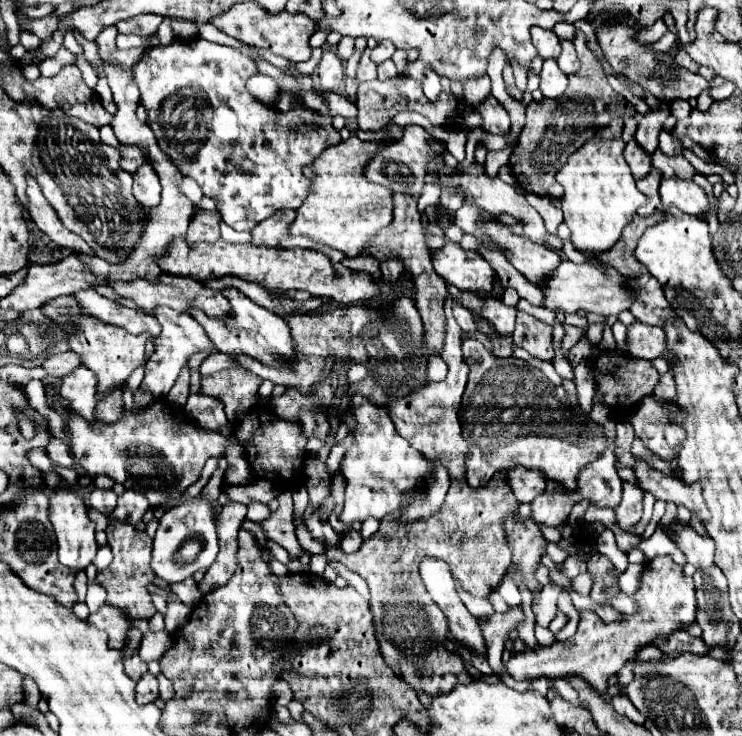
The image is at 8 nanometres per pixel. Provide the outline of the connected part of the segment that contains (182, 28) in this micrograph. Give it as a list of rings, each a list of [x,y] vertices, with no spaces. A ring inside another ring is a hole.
[[[173,21],[173,23],[171,23],[171,29],[173,29],[173,33],[175,33],[177,37],[181,37],[181,39],[189,39],[189,37],[197,37],[197,35],[199,35],[197,25],[191,23],[191,21]]]

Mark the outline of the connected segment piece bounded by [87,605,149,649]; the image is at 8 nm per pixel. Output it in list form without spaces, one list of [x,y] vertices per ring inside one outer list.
[[[103,605],[101,611],[91,613],[87,621],[89,621],[89,625],[97,627],[99,631],[107,631],[109,633],[109,645],[113,645],[113,649],[121,649],[123,647],[125,633],[131,627],[131,623],[133,623],[133,627],[139,627],[139,630],[143,631],[143,633],[149,631],[145,619],[135,619],[133,621],[131,617],[127,617],[125,611],[115,609],[111,605]]]

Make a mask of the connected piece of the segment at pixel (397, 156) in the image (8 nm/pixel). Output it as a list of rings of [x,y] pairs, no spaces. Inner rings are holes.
[[[419,125],[403,127],[403,135],[395,141],[389,141],[385,147],[381,147],[377,151],[377,155],[367,163],[365,177],[369,177],[371,181],[379,181],[379,183],[383,181],[383,185],[387,185],[391,191],[409,193],[409,195],[415,195],[415,197],[421,195],[423,185],[425,185],[425,165],[427,165],[429,159],[437,157],[429,147],[427,137],[429,137],[429,133]],[[389,165],[393,165],[395,169],[389,171]]]

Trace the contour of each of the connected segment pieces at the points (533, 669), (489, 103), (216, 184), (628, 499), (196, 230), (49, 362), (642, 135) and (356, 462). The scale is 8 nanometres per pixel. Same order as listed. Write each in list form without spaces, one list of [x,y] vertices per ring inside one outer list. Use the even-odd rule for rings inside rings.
[[[657,557],[653,561],[645,563],[639,593],[637,593],[639,613],[635,615],[623,615],[621,619],[613,623],[603,623],[595,613],[581,611],[581,621],[577,627],[577,633],[569,639],[555,641],[549,647],[525,647],[523,651],[511,655],[507,661],[503,661],[503,671],[495,671],[493,675],[501,677],[507,673],[515,681],[531,681],[537,677],[563,677],[565,673],[577,673],[585,677],[601,695],[609,695],[609,683],[605,675],[617,675],[621,667],[635,659],[637,653],[653,645],[657,639],[667,641],[673,631],[679,631],[691,623],[695,623],[697,613],[697,599],[695,599],[695,585],[693,579],[683,575],[681,565],[677,565],[671,557]]]
[[[489,97],[487,101],[483,101],[477,107],[477,111],[483,117],[483,129],[487,133],[505,133],[505,131],[509,131],[509,127],[511,127],[509,115],[495,97]]]
[[[201,37],[189,43],[175,41],[169,47],[147,48],[140,60],[133,65],[133,73],[141,91],[141,105],[147,109],[147,125],[153,129],[161,151],[181,167],[179,173],[195,179],[203,189],[203,195],[217,201],[217,211],[229,227],[235,231],[247,231],[273,213],[289,209],[297,211],[303,205],[309,191],[309,179],[303,175],[301,167],[313,163],[323,149],[341,141],[329,115],[305,107],[297,93],[293,93],[297,107],[287,113],[265,105],[245,89],[249,77],[259,71],[255,61],[237,49],[209,43]],[[183,101],[189,101],[191,107],[179,107]]]
[[[623,483],[623,501],[615,509],[615,513],[623,529],[635,525],[643,515],[643,491],[633,483]]]
[[[197,211],[189,223],[189,241],[217,241],[221,217],[217,211]]]
[[[65,351],[65,353],[55,353],[55,355],[49,355],[45,361],[43,361],[43,369],[47,371],[49,377],[53,379],[61,379],[65,373],[71,373],[73,367],[77,367],[81,361],[79,357],[73,353],[73,351]]]
[[[661,99],[661,105],[657,109],[649,109],[643,115],[643,119],[641,119],[639,127],[637,127],[635,139],[637,139],[637,143],[647,153],[653,153],[657,149],[657,145],[659,145],[659,133],[663,129],[665,119],[669,117],[669,113],[671,113],[671,103],[665,101],[665,99]]]
[[[357,393],[351,399],[355,425],[353,425],[353,445],[345,451],[341,459],[341,475],[345,479],[345,503],[341,517],[343,521],[377,517],[383,519],[385,513],[399,507],[399,497],[403,491],[415,489],[423,481],[429,481],[429,491],[425,501],[415,501],[405,507],[405,517],[419,519],[437,511],[449,489],[449,475],[441,463],[433,465],[417,449],[413,449],[397,431],[387,413],[387,407],[373,405],[365,395]]]

